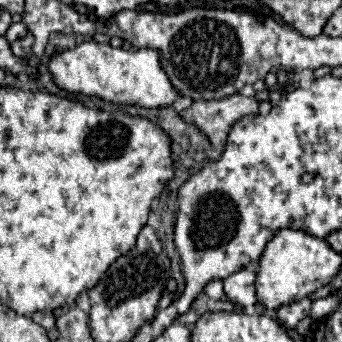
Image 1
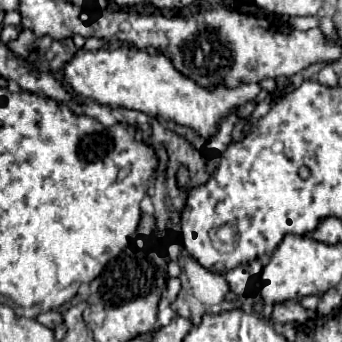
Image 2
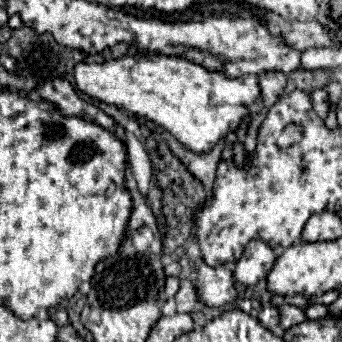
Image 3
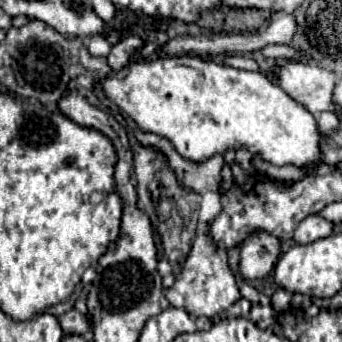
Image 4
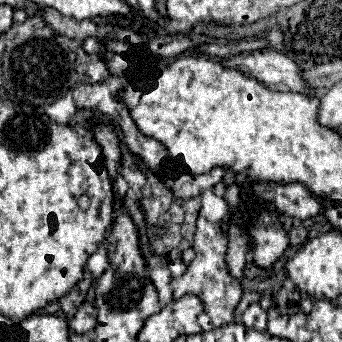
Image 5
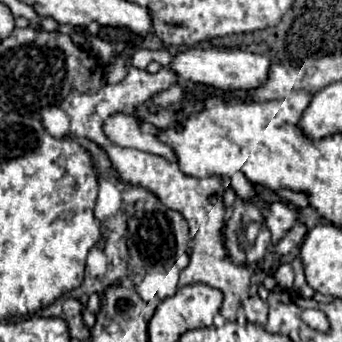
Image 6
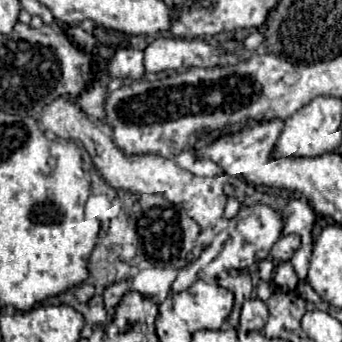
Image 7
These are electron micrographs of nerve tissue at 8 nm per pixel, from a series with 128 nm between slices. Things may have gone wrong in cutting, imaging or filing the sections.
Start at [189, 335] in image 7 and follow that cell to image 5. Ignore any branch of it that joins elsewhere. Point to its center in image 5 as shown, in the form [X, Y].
[180, 317]

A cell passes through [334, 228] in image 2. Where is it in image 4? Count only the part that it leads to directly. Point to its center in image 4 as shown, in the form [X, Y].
[315, 228]

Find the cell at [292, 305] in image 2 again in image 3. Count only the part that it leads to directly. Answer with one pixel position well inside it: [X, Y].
[270, 317]

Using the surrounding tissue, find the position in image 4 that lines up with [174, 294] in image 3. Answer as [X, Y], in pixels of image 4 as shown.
[174, 294]

